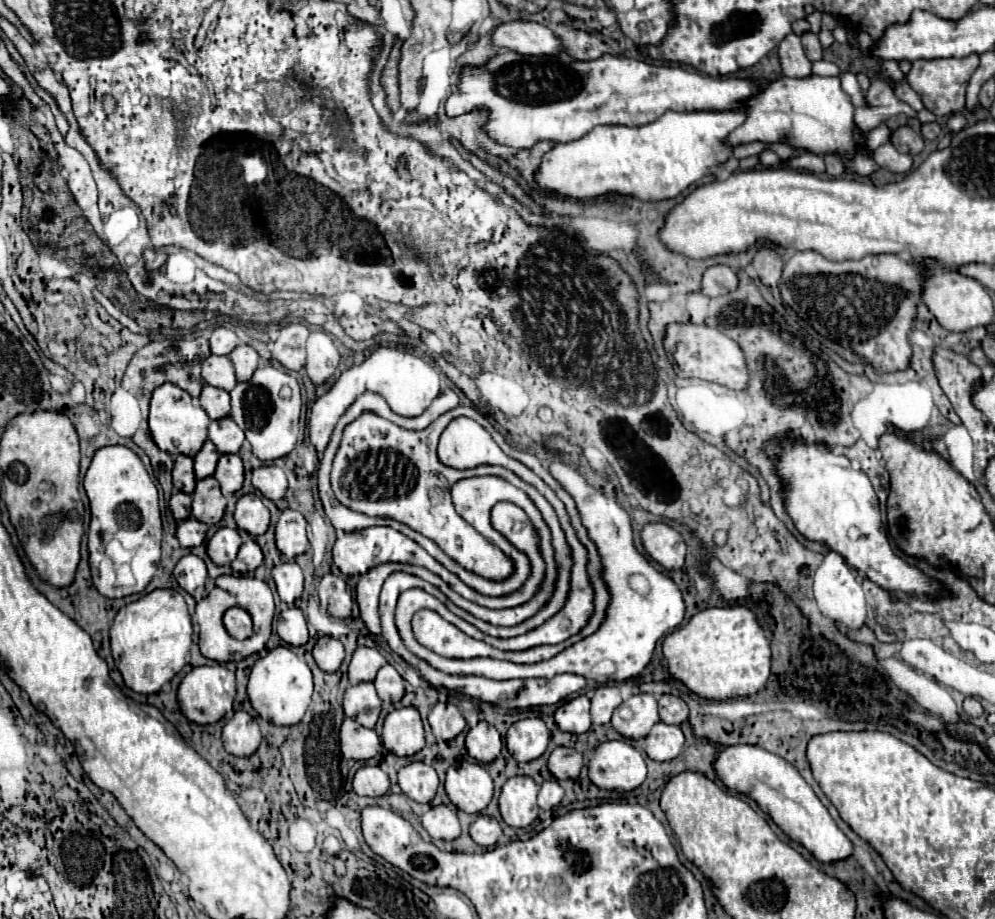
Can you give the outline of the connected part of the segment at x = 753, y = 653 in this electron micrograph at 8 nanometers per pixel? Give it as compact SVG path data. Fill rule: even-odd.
M743 605L711 607L711 609L699 611L697 615L689 619L687 625L675 629L663 639L663 655L667 659L669 673L677 681L685 683L687 689L699 695L701 699L711 699L711 701L755 695L767 683L771 673L771 645L765 639L765 633L759 627L755 615Z

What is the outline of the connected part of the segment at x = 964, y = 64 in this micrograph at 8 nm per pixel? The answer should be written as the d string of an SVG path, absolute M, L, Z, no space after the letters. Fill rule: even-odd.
M971 53L969 57L961 57L961 59L951 59L951 57L949 59L917 59L913 61L907 81L931 113L935 113L937 117L949 117L953 113L963 111L965 89L977 67L979 67L979 57L975 53ZM935 99L937 99L937 105L935 105Z

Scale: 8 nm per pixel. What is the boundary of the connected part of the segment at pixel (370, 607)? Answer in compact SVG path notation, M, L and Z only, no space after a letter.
M359 581L357 583L357 605L361 609L361 619L365 621L367 629L375 635L381 633L379 625L379 591L381 591L381 581Z

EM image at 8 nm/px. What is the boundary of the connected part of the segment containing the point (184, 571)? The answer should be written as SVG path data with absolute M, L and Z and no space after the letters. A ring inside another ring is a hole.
M185 555L181 561L175 565L175 581L179 583L181 589L185 589L189 595L193 595L197 601L201 601L205 593L205 581L207 581L207 567L201 557L197 555Z

